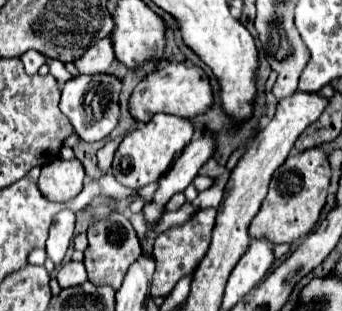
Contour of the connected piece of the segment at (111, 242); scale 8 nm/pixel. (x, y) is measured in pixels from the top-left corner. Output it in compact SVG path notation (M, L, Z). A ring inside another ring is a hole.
M111 212L109 216L89 226L87 238L89 246L85 250L85 268L89 272L89 282L93 282L95 286L111 286L113 290L119 290L131 264L141 258L141 244L129 218L121 212Z

